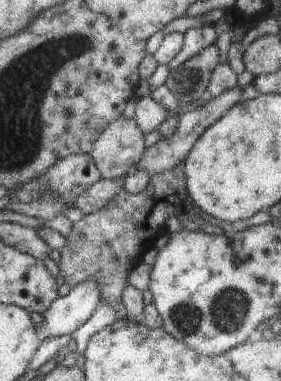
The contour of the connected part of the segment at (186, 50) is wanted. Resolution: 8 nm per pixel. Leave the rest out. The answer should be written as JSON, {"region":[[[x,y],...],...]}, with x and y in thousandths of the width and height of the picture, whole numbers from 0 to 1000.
{"region":[[[726,66],[712,73],[690,73],[669,79],[651,89],[651,121],[641,136],[619,147],[612,163],[594,173],[601,186],[612,186],[633,173],[655,171],[665,160],[676,160],[683,152],[701,150],[719,131],[765,118],[772,108],[769,81],[762,71]]]}

